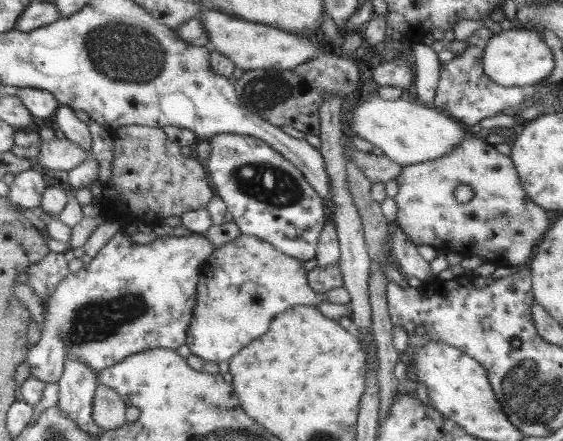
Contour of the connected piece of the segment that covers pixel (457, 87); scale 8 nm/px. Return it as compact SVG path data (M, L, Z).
M480 28L468 37L468 46L461 53L456 54L452 60L442 63L439 73L434 107L442 113L448 113L450 117L460 122L466 128L480 123L485 117L494 117L501 113L514 113L514 107L532 99L541 87L538 85L506 87L494 83L485 73L482 67L482 55L484 46L494 33L488 28Z

